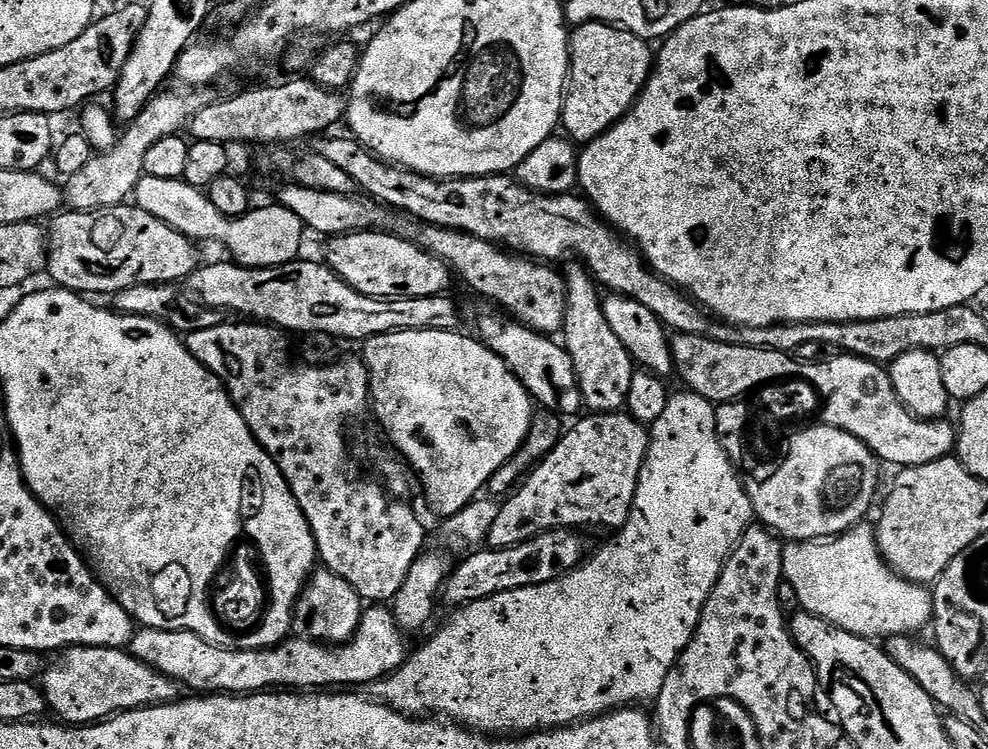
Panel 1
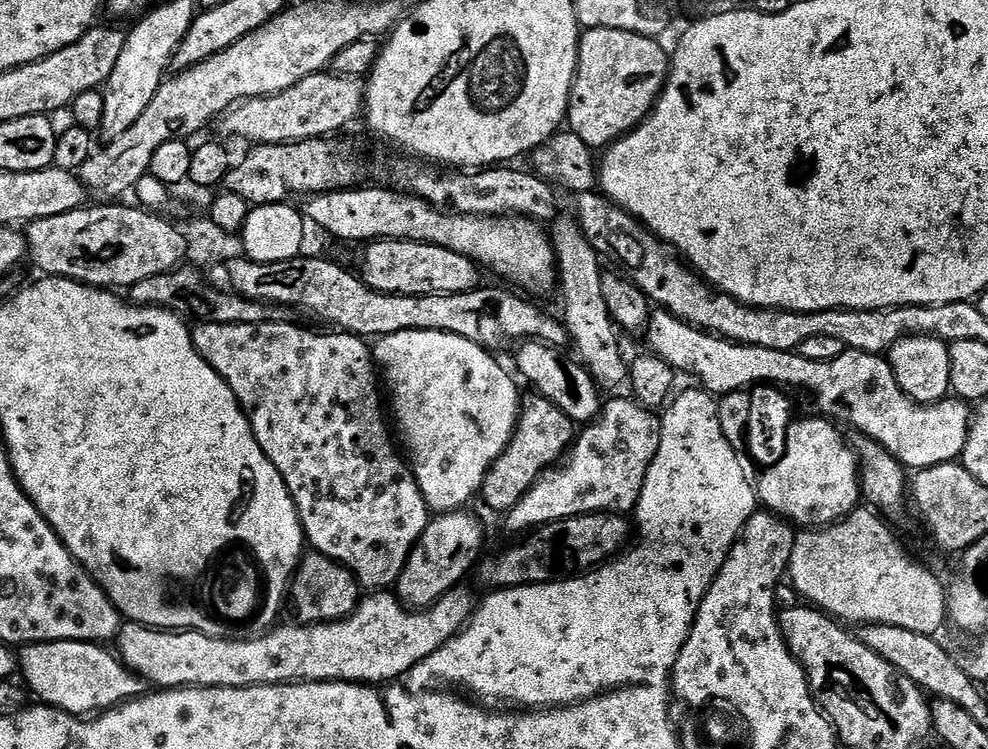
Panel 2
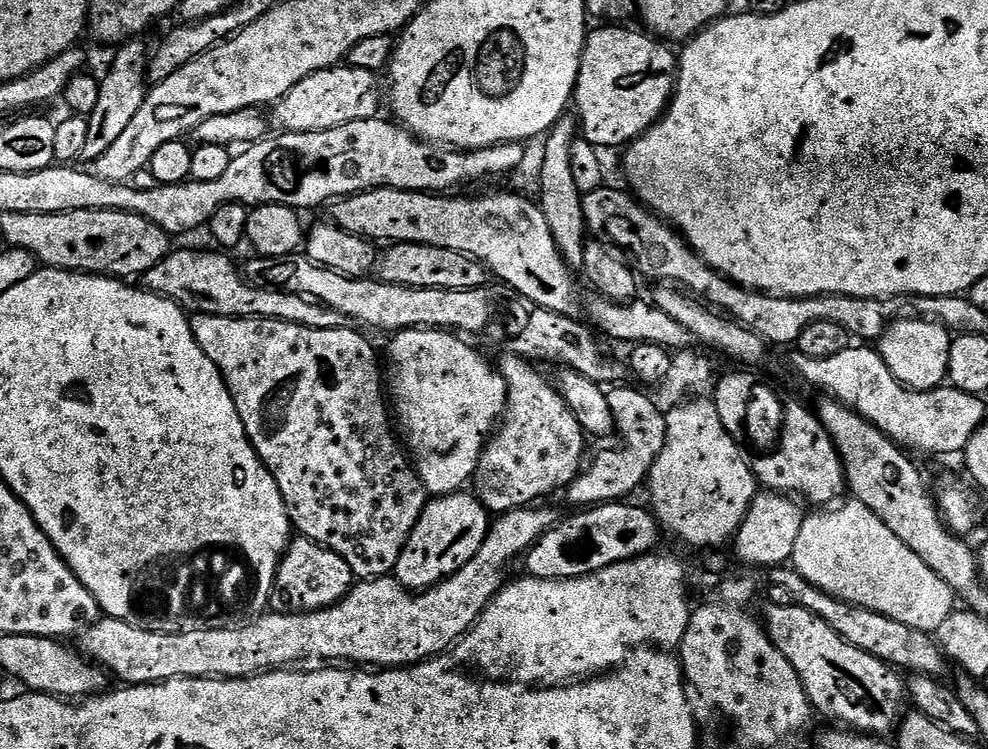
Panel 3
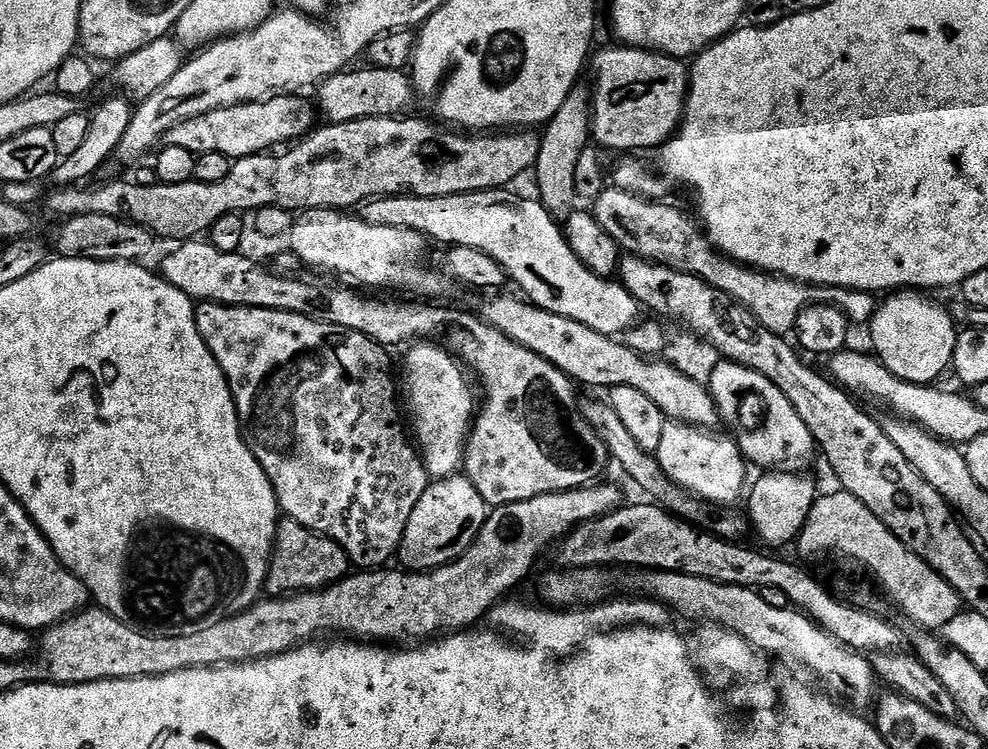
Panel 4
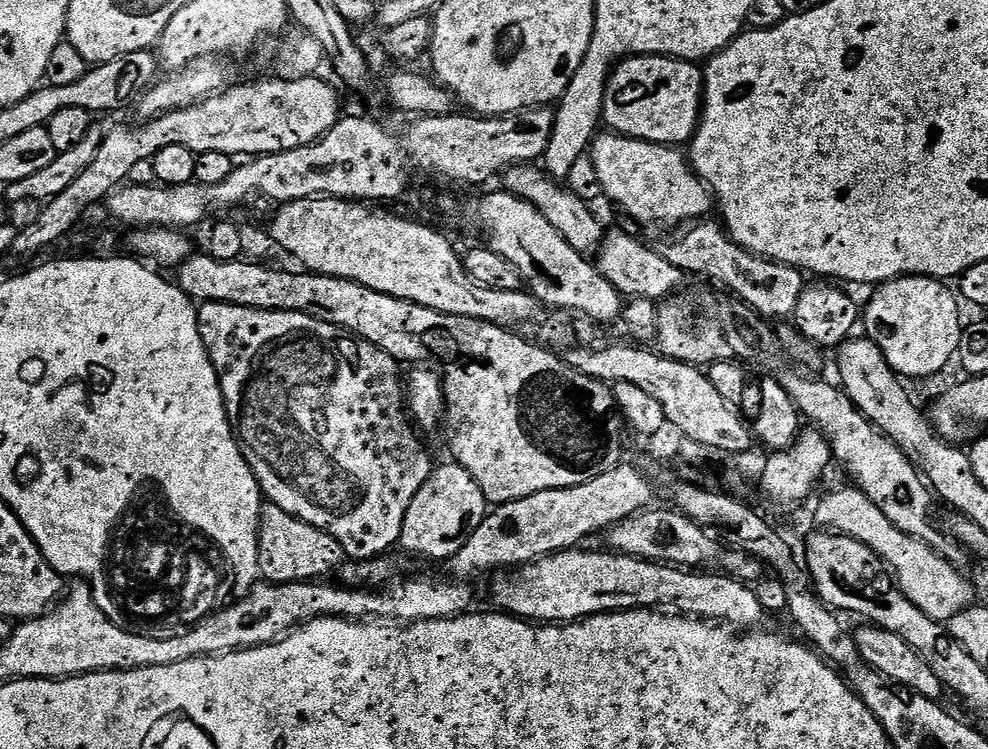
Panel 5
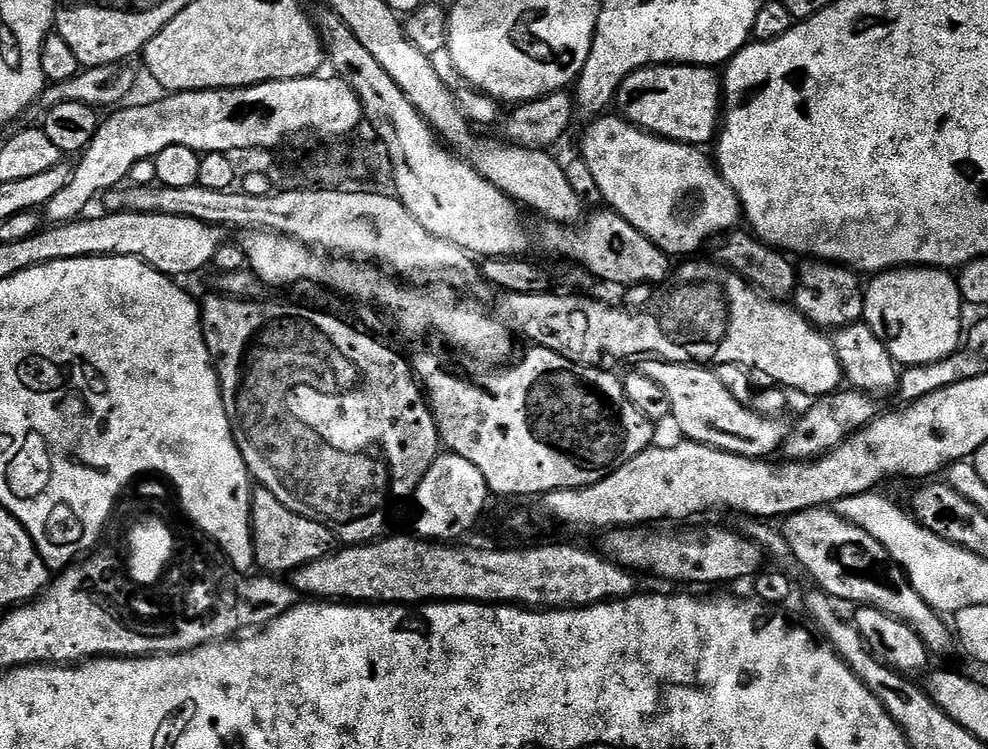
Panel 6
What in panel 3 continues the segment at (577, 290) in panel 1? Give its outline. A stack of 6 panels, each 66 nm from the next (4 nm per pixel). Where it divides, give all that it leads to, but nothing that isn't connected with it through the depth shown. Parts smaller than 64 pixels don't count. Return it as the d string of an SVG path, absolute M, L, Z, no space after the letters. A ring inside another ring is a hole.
M571 115L561 116L560 121L553 128L548 129L546 139L543 141L545 142L544 161L540 164L540 197L538 197L539 206L554 234L554 242L558 246L560 257L572 270L583 269L586 243L584 202L578 182L574 182L572 169L572 146L577 139L578 124Z

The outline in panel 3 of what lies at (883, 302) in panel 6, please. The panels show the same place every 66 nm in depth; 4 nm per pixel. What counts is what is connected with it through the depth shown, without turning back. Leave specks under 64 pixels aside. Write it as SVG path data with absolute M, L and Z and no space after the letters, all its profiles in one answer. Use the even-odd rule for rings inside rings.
M898 318L884 329L878 341L878 351L899 384L915 392L928 392L948 380L952 341L953 337L943 324L919 318Z

